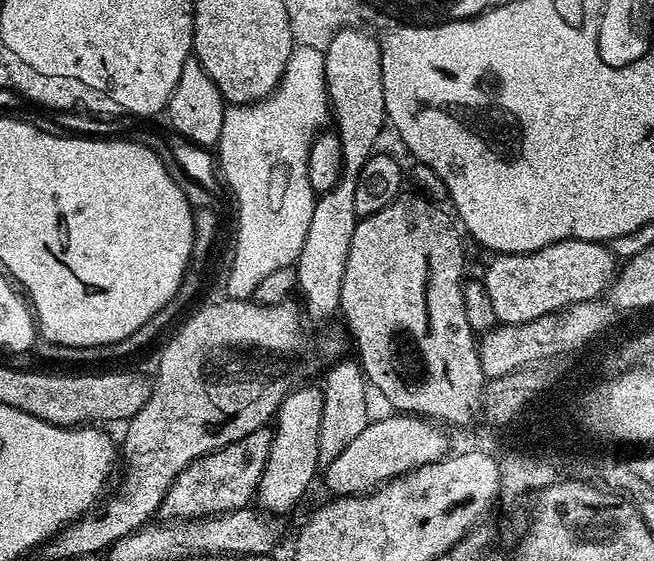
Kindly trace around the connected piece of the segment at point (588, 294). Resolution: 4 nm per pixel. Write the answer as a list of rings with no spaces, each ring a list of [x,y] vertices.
[[[560,240],[542,250],[509,256],[496,254],[491,259],[482,276],[482,282],[486,286],[486,294],[490,294],[497,321],[502,324],[525,324],[534,318],[551,316],[561,310],[567,310],[573,304],[603,297],[609,291],[612,281],[616,279],[618,271],[616,253],[607,243],[594,240]]]

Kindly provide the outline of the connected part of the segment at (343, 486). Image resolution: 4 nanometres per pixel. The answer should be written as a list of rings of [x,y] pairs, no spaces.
[[[392,414],[385,420],[373,419],[358,438],[330,463],[322,472],[322,480],[333,497],[359,496],[367,494],[388,483],[389,480],[413,472],[427,464],[437,464],[449,455],[448,440],[444,437],[445,429],[437,426],[431,419],[415,414]]]

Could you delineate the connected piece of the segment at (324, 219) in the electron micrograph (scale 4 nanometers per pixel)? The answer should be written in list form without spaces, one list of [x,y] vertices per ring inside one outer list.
[[[345,27],[335,34],[323,54],[328,103],[334,124],[336,120],[334,131],[340,138],[342,150],[342,174],[334,190],[317,195],[314,218],[310,218],[306,242],[302,244],[294,265],[296,287],[299,295],[304,295],[302,308],[309,321],[337,315],[342,278],[346,274],[346,258],[350,254],[350,238],[354,238],[358,219],[354,210],[354,186],[358,186],[362,166],[366,166],[374,154],[380,131],[386,128],[379,39],[371,31]]]

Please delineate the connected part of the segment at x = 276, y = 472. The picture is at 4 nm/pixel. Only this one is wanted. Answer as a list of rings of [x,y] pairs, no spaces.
[[[297,386],[285,396],[274,417],[269,460],[258,491],[258,504],[269,513],[288,512],[304,496],[304,491],[318,476],[319,428],[322,422],[324,393],[319,387]]]

